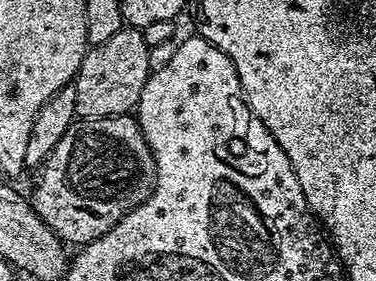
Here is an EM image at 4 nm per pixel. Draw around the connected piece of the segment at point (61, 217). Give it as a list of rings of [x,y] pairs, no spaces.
[[[131,114],[111,115],[105,119],[81,119],[62,133],[62,141],[40,164],[35,172],[36,184],[32,187],[30,202],[33,209],[50,225],[50,229],[65,244],[83,245],[92,243],[98,237],[110,233],[126,213],[134,210],[139,203],[144,203],[156,188],[156,166],[146,145],[146,139],[135,118]]]

